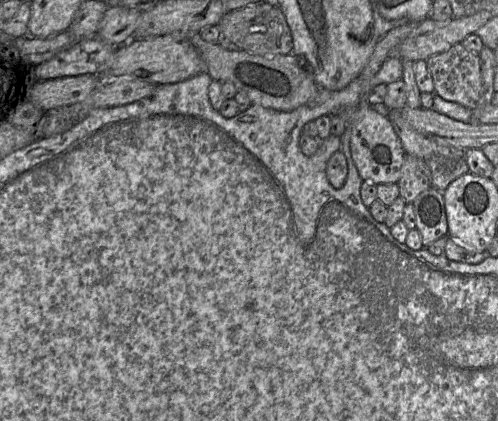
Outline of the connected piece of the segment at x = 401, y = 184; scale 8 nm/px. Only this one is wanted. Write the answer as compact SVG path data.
M405 153L401 177L397 184L399 197L406 203L412 203L421 192L431 188L431 171L422 159Z

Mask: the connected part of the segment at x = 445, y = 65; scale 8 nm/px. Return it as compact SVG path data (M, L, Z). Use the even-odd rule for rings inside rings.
M462 43L427 59L434 91L446 101L475 110L482 92L480 56L468 51Z

